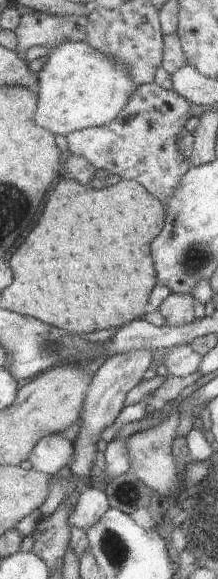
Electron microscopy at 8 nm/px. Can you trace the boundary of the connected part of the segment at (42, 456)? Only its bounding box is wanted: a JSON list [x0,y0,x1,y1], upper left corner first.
[29,432,74,477]

